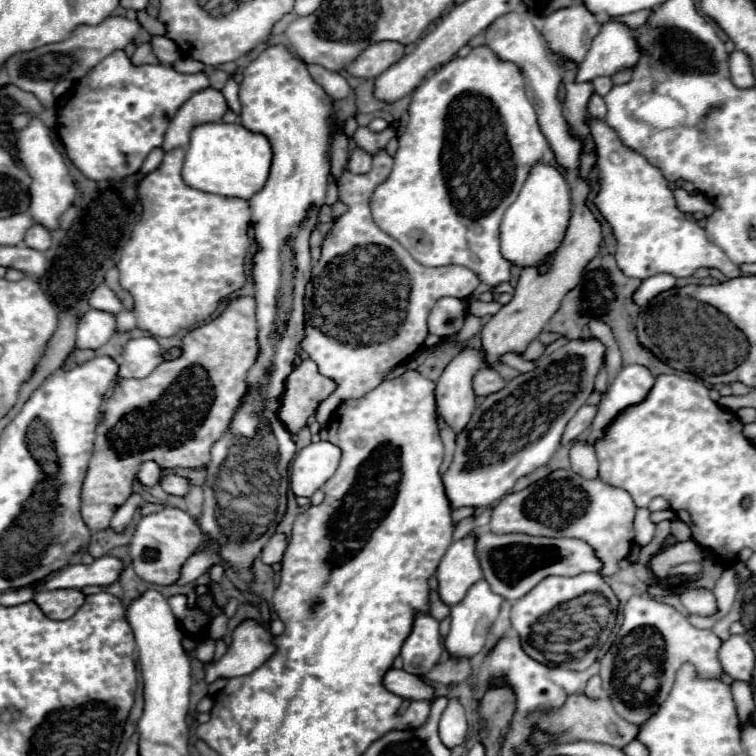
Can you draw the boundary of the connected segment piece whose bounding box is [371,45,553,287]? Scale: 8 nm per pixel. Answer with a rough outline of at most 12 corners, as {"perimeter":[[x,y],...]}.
{"perimeter":[[487,45],[411,95],[375,223],[509,281],[499,225],[553,161]]}

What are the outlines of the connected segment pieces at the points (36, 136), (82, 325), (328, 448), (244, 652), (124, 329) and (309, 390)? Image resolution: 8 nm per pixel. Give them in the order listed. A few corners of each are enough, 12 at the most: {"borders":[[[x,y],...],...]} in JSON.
{"borders":[[[37,117],[17,133],[31,175],[31,215],[45,229],[73,205],[77,187]],[[89,309],[75,347],[95,351],[115,333],[115,315]],[[329,441],[291,461],[291,491],[313,497],[335,473],[341,451]],[[255,619],[235,627],[227,653],[205,665],[205,681],[249,675],[277,647]],[[133,311],[117,315],[117,333],[129,333],[135,325]],[[311,359],[295,365],[279,397],[279,421],[297,435],[333,381]]]}

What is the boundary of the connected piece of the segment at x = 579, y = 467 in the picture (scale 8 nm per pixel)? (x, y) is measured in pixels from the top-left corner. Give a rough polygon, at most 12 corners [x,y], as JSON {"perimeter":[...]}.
{"perimeter":[[587,441],[569,449],[571,469],[581,477],[597,477],[595,449]]}

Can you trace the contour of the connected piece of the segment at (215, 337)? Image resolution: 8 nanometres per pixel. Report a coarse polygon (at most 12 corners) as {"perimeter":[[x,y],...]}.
{"perimeter":[[255,299],[117,379],[81,515],[109,527],[145,461],[205,469],[259,357]]}

